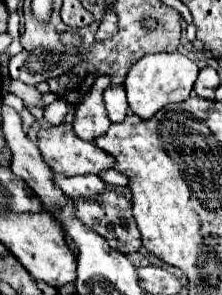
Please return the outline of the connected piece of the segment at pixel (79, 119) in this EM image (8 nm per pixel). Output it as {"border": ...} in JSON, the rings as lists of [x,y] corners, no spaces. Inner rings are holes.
{"border":[[[108,75],[97,77],[91,88],[91,93],[75,109],[73,129],[75,129],[77,137],[83,141],[95,141],[97,137],[105,135],[111,125],[111,121],[105,113],[103,101],[103,90],[107,88],[109,82]]]}

